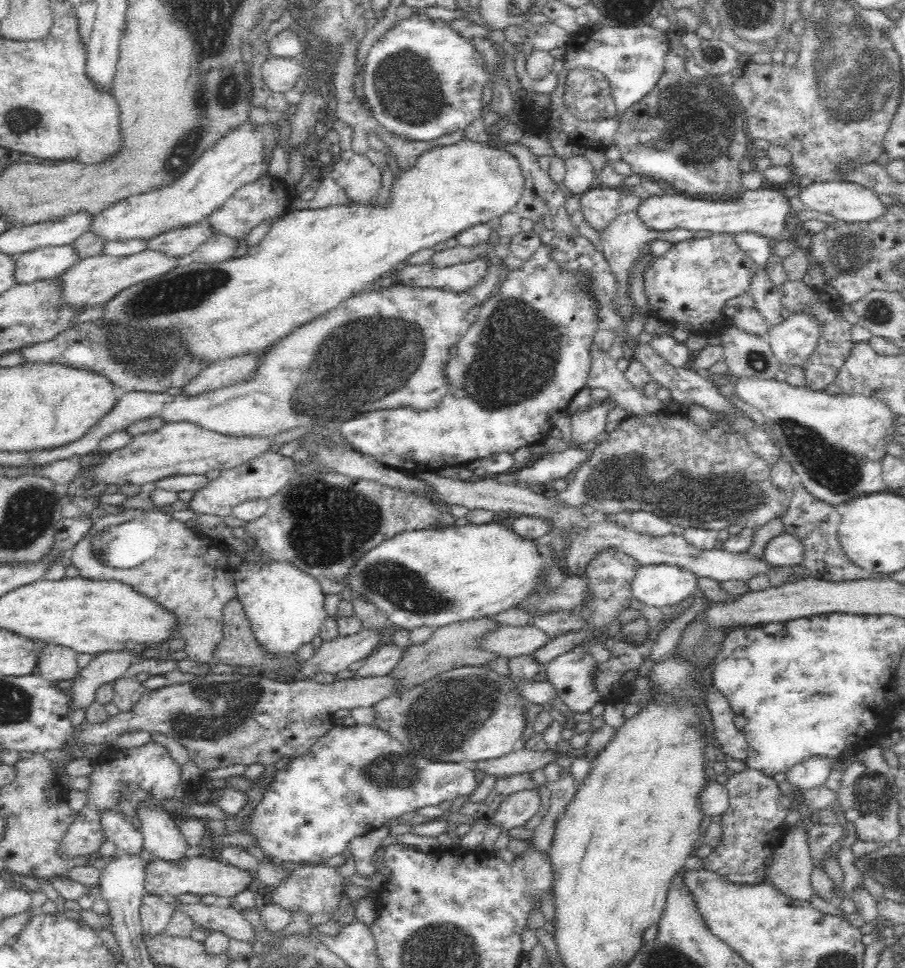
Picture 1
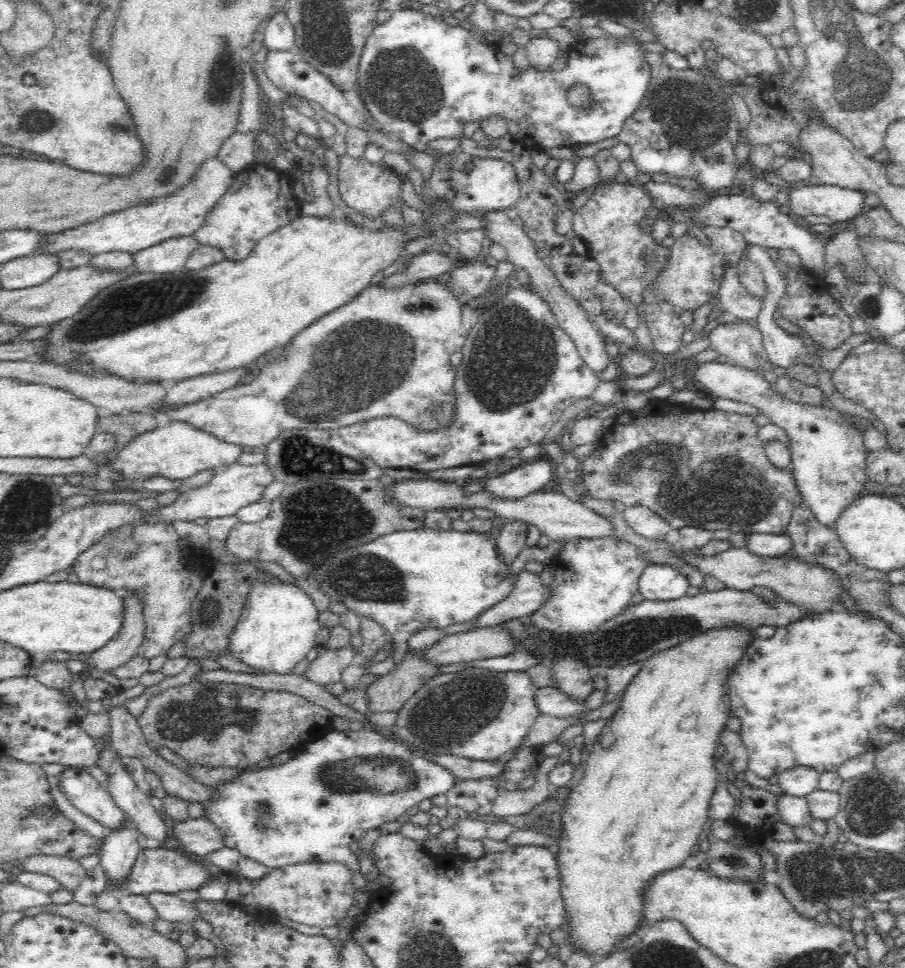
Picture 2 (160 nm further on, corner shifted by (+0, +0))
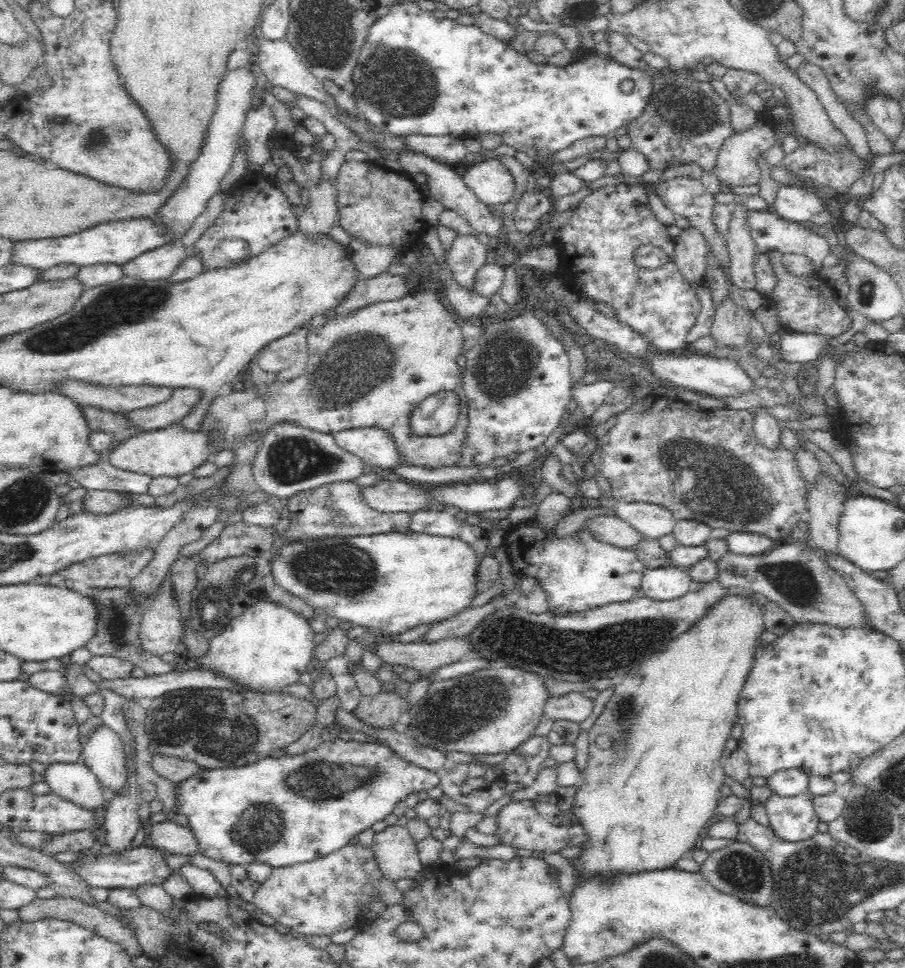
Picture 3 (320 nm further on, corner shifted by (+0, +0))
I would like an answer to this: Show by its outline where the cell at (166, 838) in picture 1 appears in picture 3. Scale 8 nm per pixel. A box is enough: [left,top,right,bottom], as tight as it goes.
[83,727,129,795]

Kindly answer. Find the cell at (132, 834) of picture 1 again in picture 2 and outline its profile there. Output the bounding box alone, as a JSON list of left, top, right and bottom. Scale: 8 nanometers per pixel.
[58,767,131,833]

